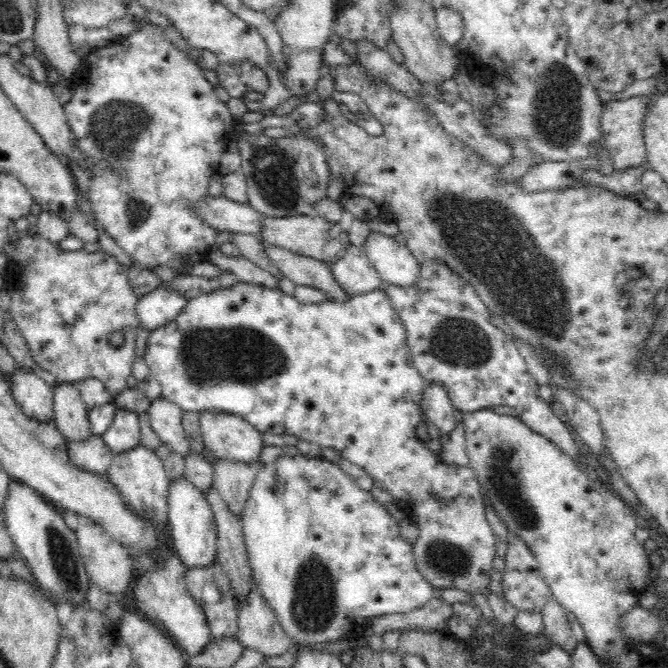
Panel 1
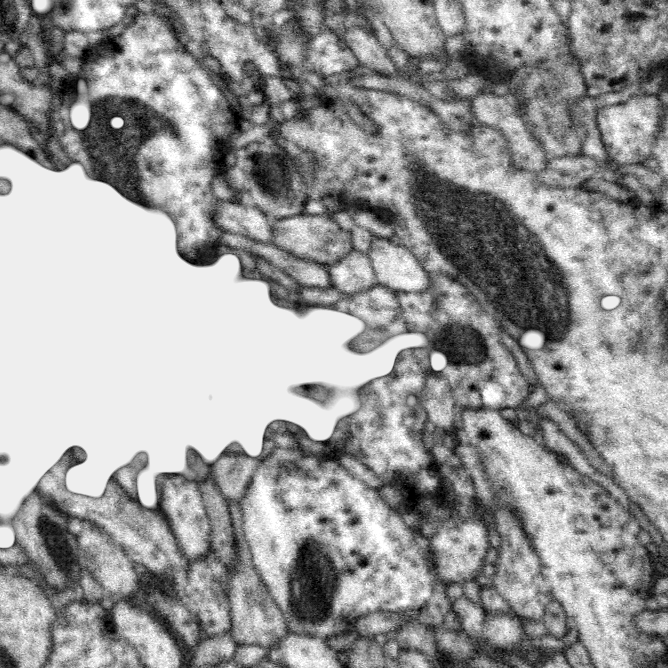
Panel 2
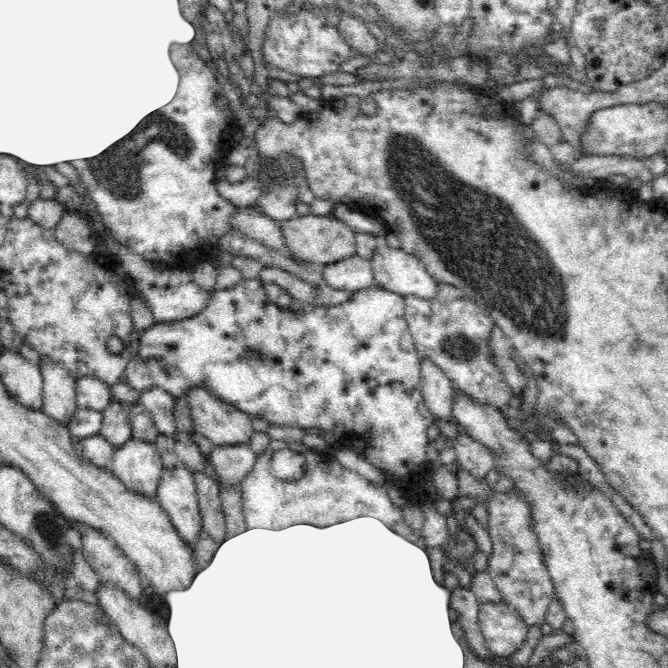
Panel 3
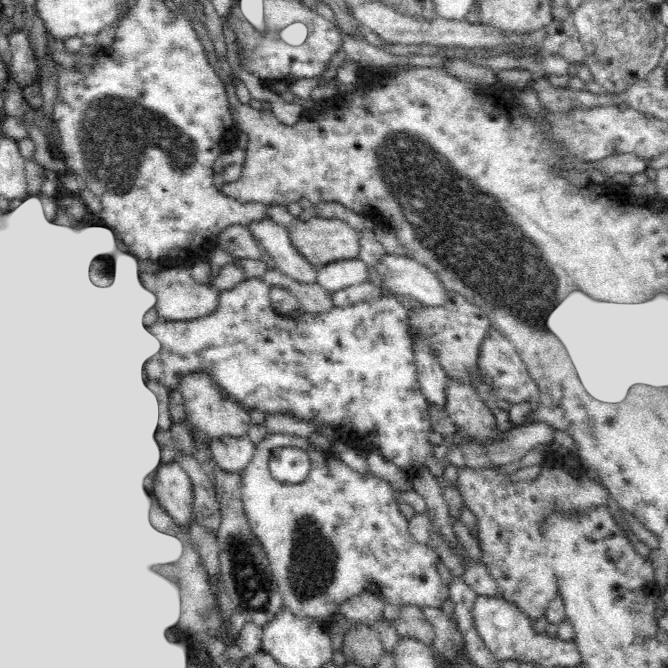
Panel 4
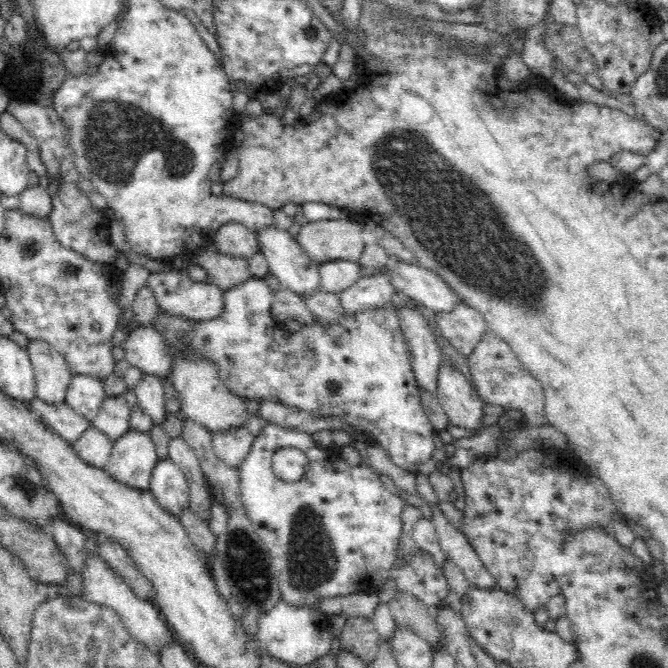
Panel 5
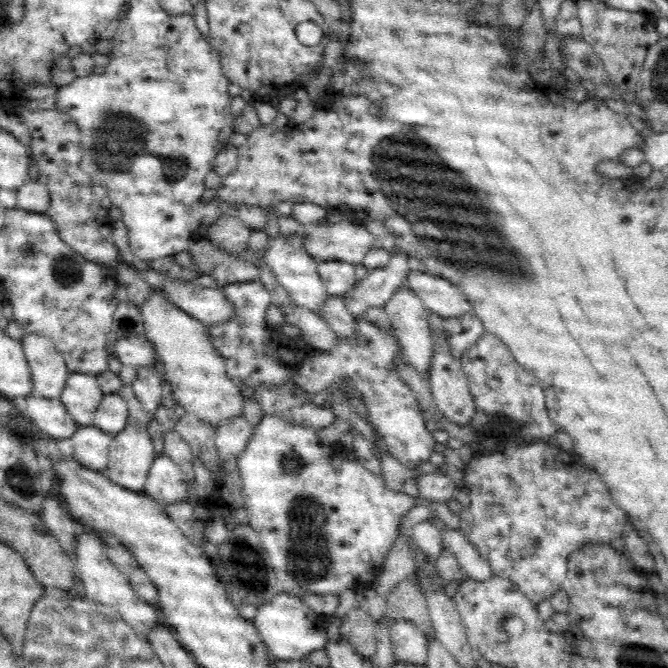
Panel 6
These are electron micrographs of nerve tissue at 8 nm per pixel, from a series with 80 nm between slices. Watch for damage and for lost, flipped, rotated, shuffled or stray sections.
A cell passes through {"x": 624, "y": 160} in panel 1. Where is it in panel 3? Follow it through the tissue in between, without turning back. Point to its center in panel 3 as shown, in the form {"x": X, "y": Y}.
{"x": 641, "y": 131}

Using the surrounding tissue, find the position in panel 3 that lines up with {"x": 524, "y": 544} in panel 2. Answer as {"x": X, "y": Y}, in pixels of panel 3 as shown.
{"x": 524, "y": 544}

